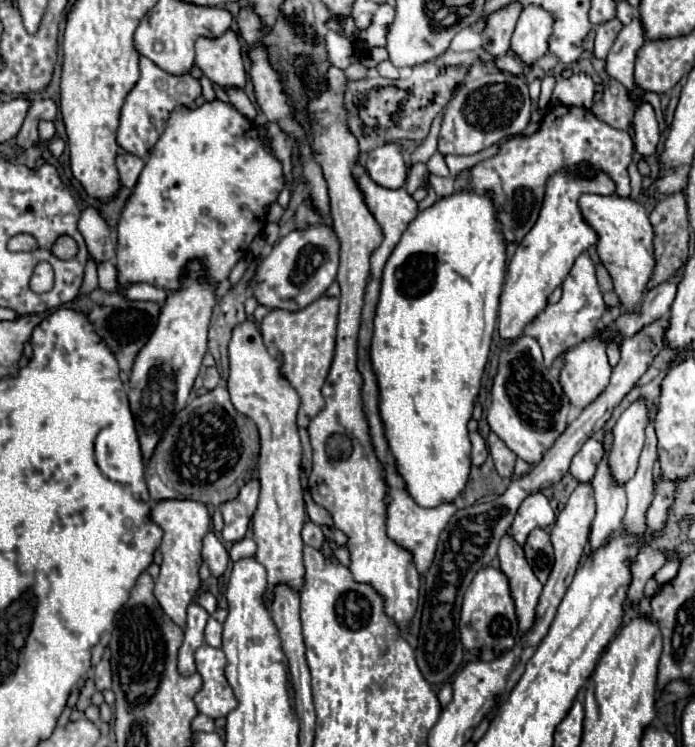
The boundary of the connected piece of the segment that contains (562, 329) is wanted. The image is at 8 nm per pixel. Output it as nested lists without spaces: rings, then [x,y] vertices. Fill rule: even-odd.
[[[584,251],[578,255],[578,259],[574,261],[568,277],[562,283],[562,297],[558,303],[548,305],[536,319],[534,323],[530,323],[524,333],[528,337],[534,337],[538,341],[538,345],[542,347],[542,355],[544,355],[544,365],[550,367],[552,361],[560,355],[566,353],[568,349],[576,347],[578,343],[582,343],[584,339],[588,339],[594,329],[598,327],[598,321],[604,313],[606,305],[602,301],[602,293],[598,289],[596,283],[596,269],[594,263],[590,259],[590,255]]]

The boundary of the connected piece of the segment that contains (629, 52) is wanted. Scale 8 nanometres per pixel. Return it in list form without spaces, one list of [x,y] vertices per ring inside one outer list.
[[[636,15],[632,19],[632,23],[626,25],[618,33],[618,37],[616,37],[616,41],[606,57],[608,75],[614,77],[618,83],[622,83],[626,89],[632,89],[632,85],[634,85],[636,51],[644,45],[644,41],[646,41],[644,27],[640,23],[640,17]]]

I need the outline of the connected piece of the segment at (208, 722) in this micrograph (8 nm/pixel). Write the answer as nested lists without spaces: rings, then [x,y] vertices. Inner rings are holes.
[[[198,713],[198,715],[192,719],[192,731],[214,731],[214,719]]]

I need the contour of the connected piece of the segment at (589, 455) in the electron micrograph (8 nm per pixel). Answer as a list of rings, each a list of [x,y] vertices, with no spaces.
[[[588,439],[580,451],[572,457],[572,465],[570,465],[570,473],[578,479],[578,481],[592,481],[594,473],[596,473],[596,465],[598,461],[604,457],[604,447],[600,441],[596,439]]]

